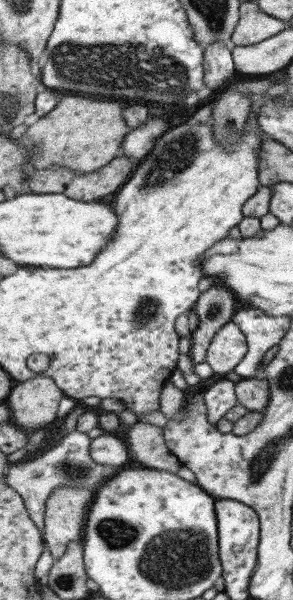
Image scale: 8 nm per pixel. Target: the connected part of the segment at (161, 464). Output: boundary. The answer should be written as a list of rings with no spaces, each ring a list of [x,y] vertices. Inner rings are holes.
[[[137,420],[129,427],[127,444],[132,457],[147,469],[175,473],[182,464],[168,451],[161,427]]]

